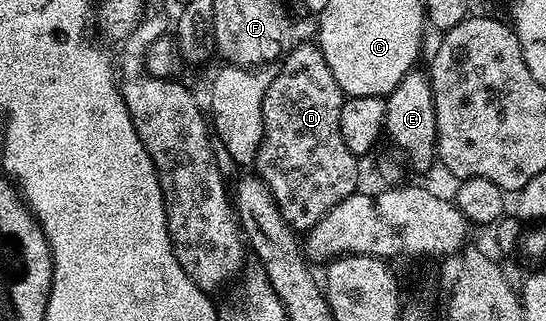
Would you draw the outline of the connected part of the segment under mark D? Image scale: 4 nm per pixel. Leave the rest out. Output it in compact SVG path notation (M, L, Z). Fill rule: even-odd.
M310 42L299 43L280 59L281 71L278 69L274 73L267 96L263 96L263 140L255 159L256 173L265 182L283 220L287 220L287 224L298 232L308 232L319 220L323 220L323 216L327 216L327 212L331 212L331 208L359 190L358 155L352 154L347 144L343 144L343 132L339 132L339 112L346 95L342 94L335 76L331 76L331 68L327 68L320 45Z

